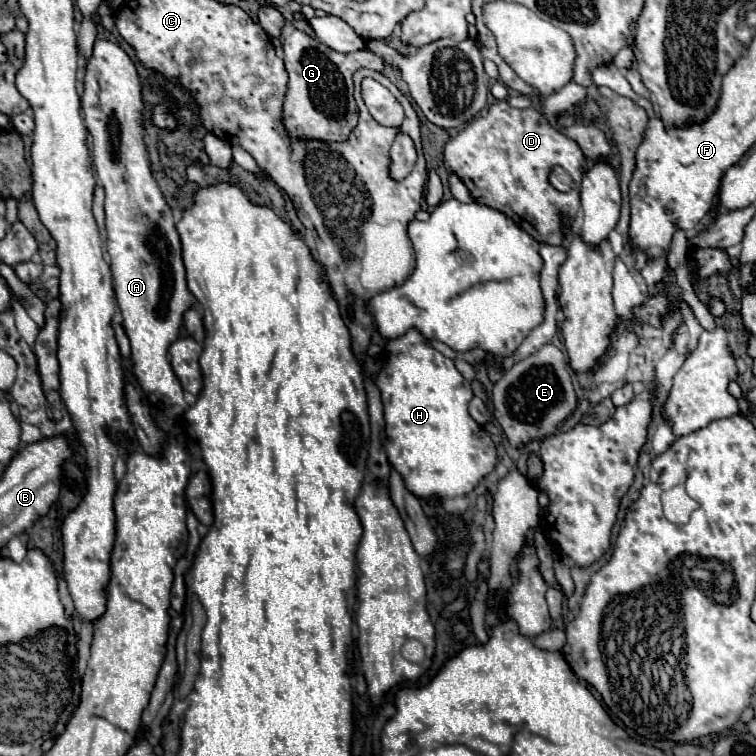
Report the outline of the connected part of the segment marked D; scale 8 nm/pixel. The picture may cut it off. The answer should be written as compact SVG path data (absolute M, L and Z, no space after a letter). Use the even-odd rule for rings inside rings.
M507 101L493 103L487 115L471 121L445 143L443 161L445 169L465 183L477 203L505 213L539 243L563 245L561 217L573 221L577 215L579 187L587 171L587 159L579 145L551 125L541 111L515 109ZM557 165L573 177L577 191L561 193L549 183L549 175Z

